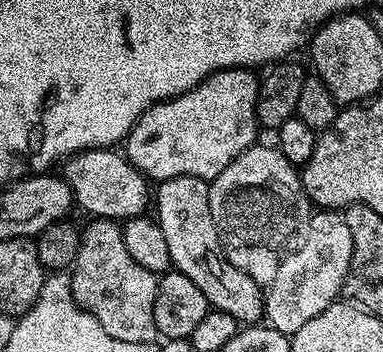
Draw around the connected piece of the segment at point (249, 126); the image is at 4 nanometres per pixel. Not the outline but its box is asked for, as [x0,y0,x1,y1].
[125,67,261,181]

